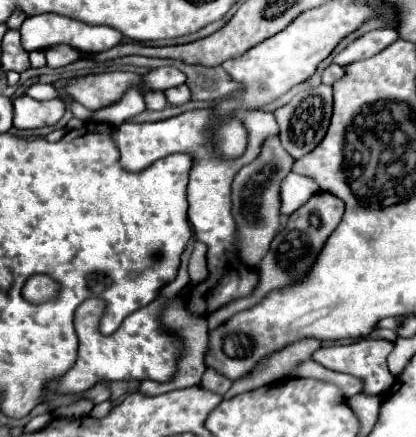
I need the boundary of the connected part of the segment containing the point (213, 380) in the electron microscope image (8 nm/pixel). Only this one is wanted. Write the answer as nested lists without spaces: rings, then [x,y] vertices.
[[[212,367],[206,369],[206,373],[204,373],[204,377],[202,377],[202,383],[204,383],[204,389],[214,391],[214,393],[218,393],[218,395],[224,395],[224,393],[230,389],[230,385],[232,385],[232,381],[230,381],[228,377],[216,373]]]

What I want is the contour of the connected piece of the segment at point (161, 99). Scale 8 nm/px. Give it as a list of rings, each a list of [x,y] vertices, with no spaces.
[[[146,89],[144,91],[144,101],[148,109],[152,111],[160,111],[166,107],[166,97],[162,91],[156,91],[156,89]]]

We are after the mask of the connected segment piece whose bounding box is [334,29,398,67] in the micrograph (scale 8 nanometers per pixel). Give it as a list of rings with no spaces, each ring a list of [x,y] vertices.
[[[374,29],[374,31],[368,31],[368,33],[360,35],[358,39],[354,39],[346,49],[342,49],[334,57],[334,63],[344,67],[348,63],[368,59],[368,57],[380,53],[384,47],[388,47],[388,43],[394,43],[396,39],[398,39],[398,31],[394,31],[394,29]]]

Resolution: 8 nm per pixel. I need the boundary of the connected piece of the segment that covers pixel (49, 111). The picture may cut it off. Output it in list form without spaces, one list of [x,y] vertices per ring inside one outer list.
[[[24,97],[22,101],[14,101],[14,127],[18,129],[36,129],[56,125],[66,111],[66,103],[62,99],[52,101],[32,101]]]

